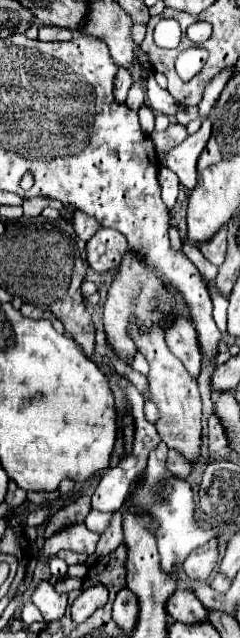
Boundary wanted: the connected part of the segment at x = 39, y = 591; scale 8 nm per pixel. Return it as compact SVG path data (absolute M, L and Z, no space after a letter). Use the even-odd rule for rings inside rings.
M41 581L31 593L31 601L39 607L45 621L55 621L65 613L67 593L57 593L49 581Z

